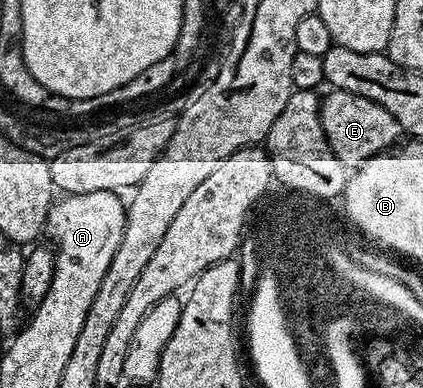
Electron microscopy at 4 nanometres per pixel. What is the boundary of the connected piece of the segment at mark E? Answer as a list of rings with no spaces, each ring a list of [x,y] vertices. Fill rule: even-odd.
[[[332,89],[327,93],[329,95],[325,94],[320,100],[322,129],[326,133],[326,141],[332,146],[332,152],[343,161],[345,168],[355,168],[401,142],[402,132],[398,121],[394,121],[394,117],[390,117],[382,105],[349,91]]]

